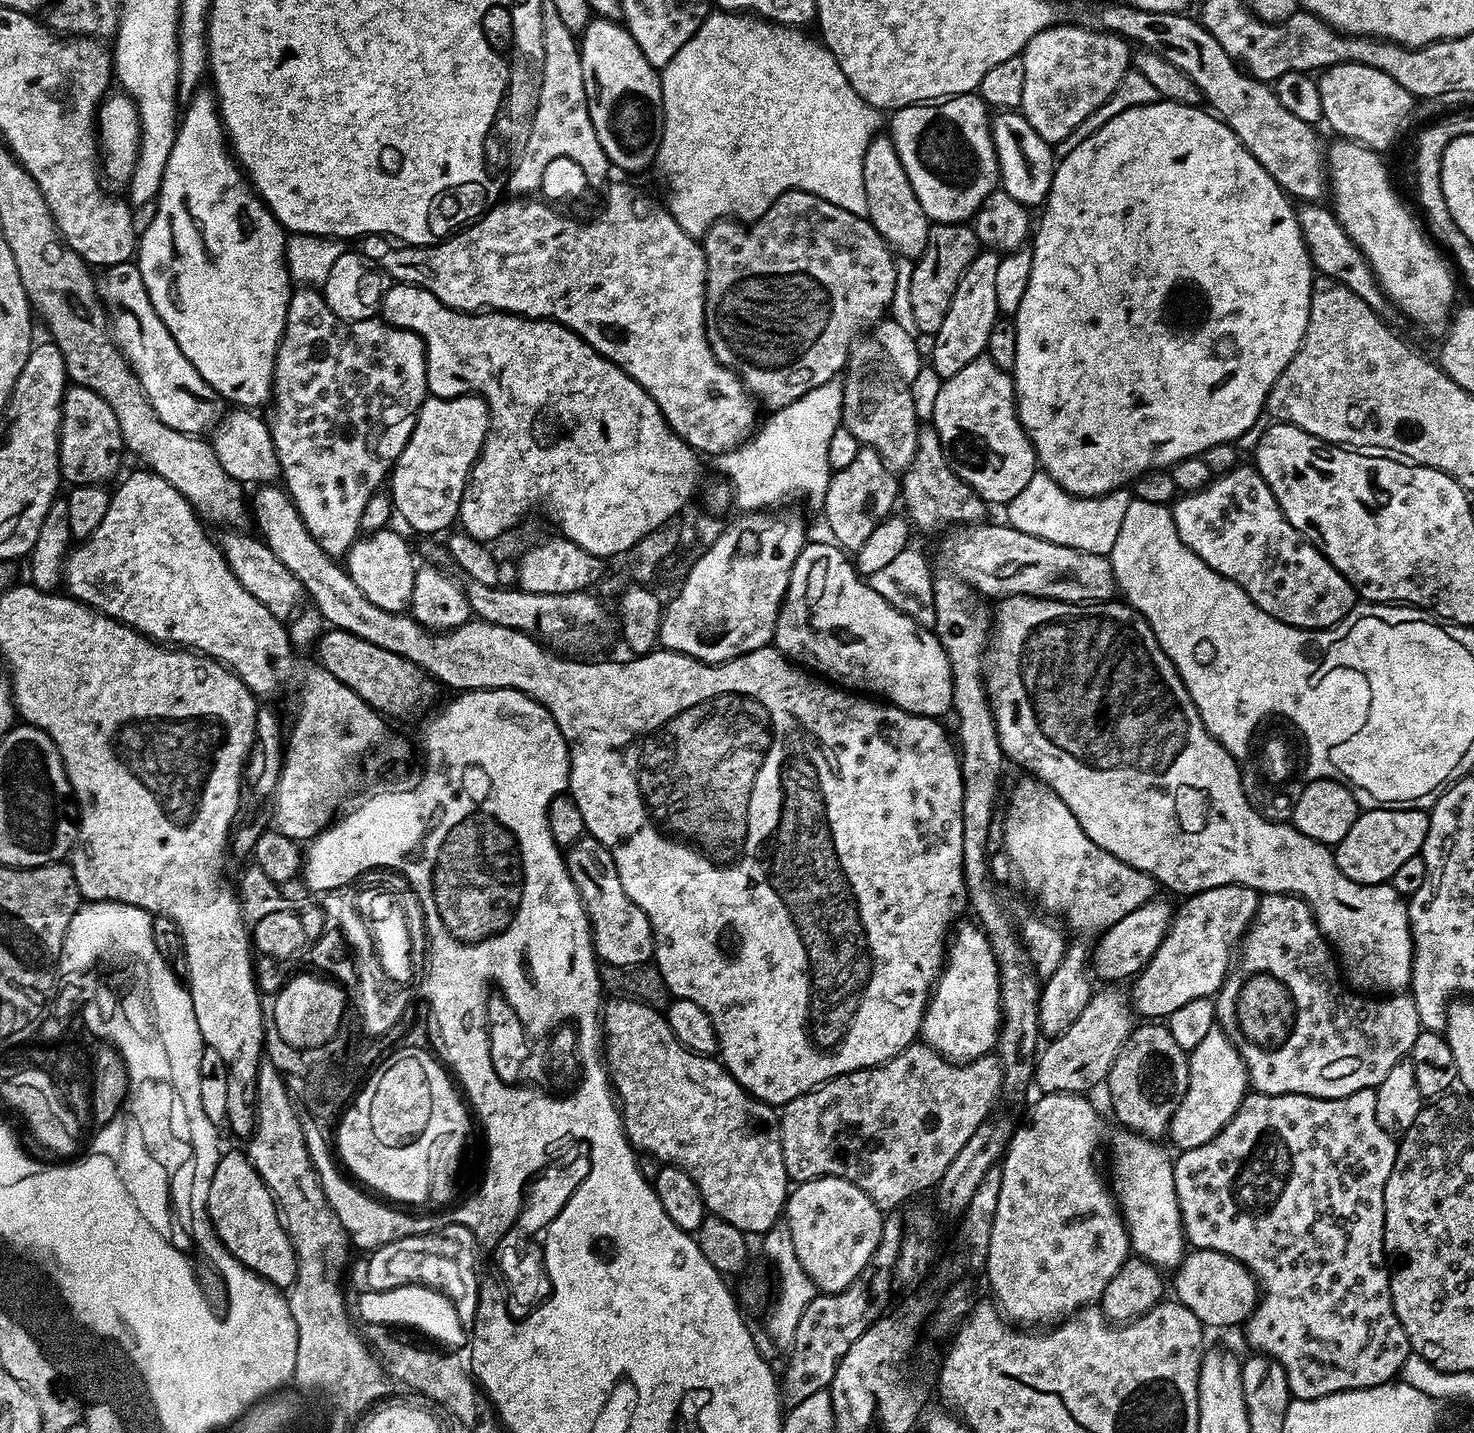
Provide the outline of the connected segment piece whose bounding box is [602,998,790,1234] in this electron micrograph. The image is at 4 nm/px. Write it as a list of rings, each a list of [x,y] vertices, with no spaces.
[[[609,999],[602,1008],[602,1032],[604,1035],[602,1055],[610,1077],[610,1084],[618,1097],[618,1107],[622,1113],[624,1132],[637,1153],[649,1152],[654,1158],[660,1160],[661,1165],[686,1170],[686,1174],[690,1174],[690,1178],[694,1178],[694,1182],[702,1194],[705,1209],[711,1215],[718,1218],[726,1218],[726,1222],[730,1222],[730,1226],[738,1226],[738,1230],[742,1230],[745,1234],[753,1234],[752,1232],[763,1234],[769,1232],[775,1224],[781,1223],[782,1217],[786,1212],[790,1181],[786,1174],[786,1162],[782,1158],[780,1118],[777,1109],[771,1104],[763,1104],[760,1100],[755,1100],[753,1096],[749,1096],[742,1085],[728,1073],[719,1059],[710,1056],[700,1056],[696,1052],[691,1052],[686,1046],[682,1046],[678,1042],[678,1038],[670,1030],[668,1017],[663,1011],[646,1006],[642,1002]]]

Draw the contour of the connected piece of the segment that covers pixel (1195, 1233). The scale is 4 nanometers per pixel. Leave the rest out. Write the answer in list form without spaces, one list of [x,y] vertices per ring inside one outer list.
[[[1376,1089],[1358,1090],[1346,1098],[1314,1098],[1298,1094],[1267,1096],[1261,1092],[1249,1094],[1238,1106],[1234,1118],[1210,1142],[1194,1150],[1183,1150],[1175,1157],[1174,1190],[1178,1194],[1178,1210],[1182,1218],[1185,1241],[1192,1248],[1218,1250],[1249,1268],[1258,1281],[1262,1295],[1256,1308],[1242,1325],[1249,1349],[1274,1358],[1286,1370],[1286,1382],[1297,1400],[1313,1400],[1335,1392],[1349,1392],[1359,1388],[1373,1388],[1395,1381],[1400,1367],[1410,1355],[1406,1330],[1398,1322],[1392,1305],[1392,1277],[1390,1261],[1384,1251],[1384,1187],[1394,1166],[1397,1141],[1378,1124],[1375,1117]]]

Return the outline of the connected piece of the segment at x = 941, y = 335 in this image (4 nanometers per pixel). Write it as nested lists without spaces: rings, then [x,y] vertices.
[[[995,250],[981,251],[962,274],[958,290],[954,290],[950,310],[946,310],[946,318],[942,318],[942,330],[938,330],[934,338],[934,352],[930,365],[940,378],[958,374],[962,366],[970,366],[970,362],[985,355],[990,342],[990,332],[1001,315],[998,293],[994,291],[994,274],[998,271],[1000,258],[1001,253]]]

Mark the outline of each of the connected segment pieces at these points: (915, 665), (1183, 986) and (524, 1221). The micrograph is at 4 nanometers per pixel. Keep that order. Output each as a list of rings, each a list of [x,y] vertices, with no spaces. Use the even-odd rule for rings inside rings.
[[[805,543],[798,554],[798,562],[794,562],[790,586],[776,623],[776,651],[788,657],[793,664],[811,670],[845,690],[879,698],[895,708],[919,716],[943,717],[952,706],[952,675],[946,650],[942,650],[942,642],[938,642],[935,631],[899,612],[862,579],[855,563],[845,555],[839,544],[827,543]]]
[[[1227,884],[1211,888],[1205,892],[1198,892],[1187,897],[1184,905],[1179,905],[1178,911],[1173,915],[1172,924],[1168,927],[1167,934],[1162,938],[1158,950],[1148,960],[1148,964],[1139,976],[1131,981],[1130,1003],[1137,1013],[1144,1018],[1167,1018],[1174,1014],[1186,1002],[1198,998],[1212,998],[1220,991],[1224,980],[1230,971],[1234,960],[1232,947],[1241,943],[1242,937],[1249,931],[1253,923],[1252,915],[1259,906],[1261,897],[1252,888],[1241,884]]]
[[[536,1196],[525,1198],[522,1202],[519,1218],[515,1224],[505,1232],[498,1251],[500,1250],[500,1268],[506,1276],[506,1288],[508,1291],[508,1312],[516,1319],[524,1319],[538,1305],[551,1296],[552,1283],[549,1274],[545,1270],[543,1249],[528,1240],[529,1236],[547,1229],[550,1222],[562,1212],[564,1200],[560,1204],[548,1204],[548,1196]]]

